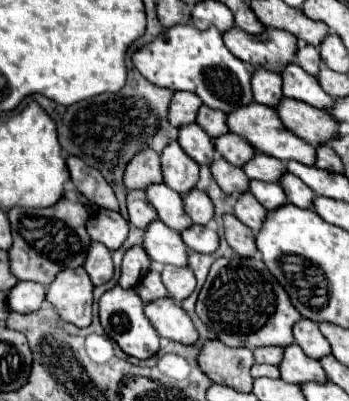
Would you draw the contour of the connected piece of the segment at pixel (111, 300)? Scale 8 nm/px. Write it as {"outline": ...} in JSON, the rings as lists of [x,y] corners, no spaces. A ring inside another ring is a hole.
{"outline":[[[114,286],[110,290],[106,290],[100,298],[100,324],[104,328],[104,332],[118,342],[118,346],[128,354],[128,356],[134,356],[138,360],[144,360],[144,358],[150,358],[158,352],[160,348],[160,336],[158,332],[154,330],[154,326],[150,324],[150,320],[144,316],[144,302],[138,298],[136,290],[130,288],[120,288],[120,286]]]}

